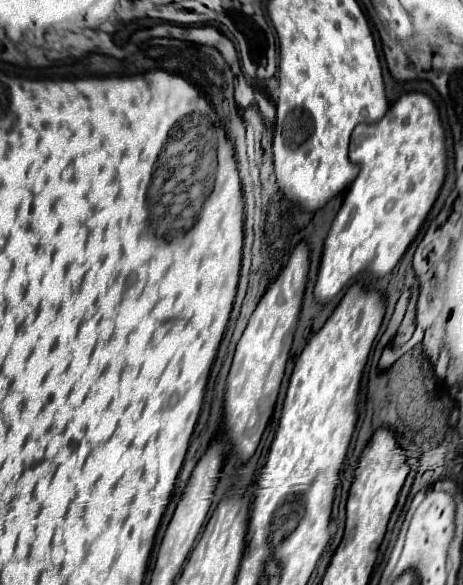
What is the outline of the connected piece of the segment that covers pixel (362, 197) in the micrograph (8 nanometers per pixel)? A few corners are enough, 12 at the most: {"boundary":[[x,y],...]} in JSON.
{"boundary":[[423,93],[353,129],[361,171],[325,239],[331,301],[391,273],[447,173]]}

